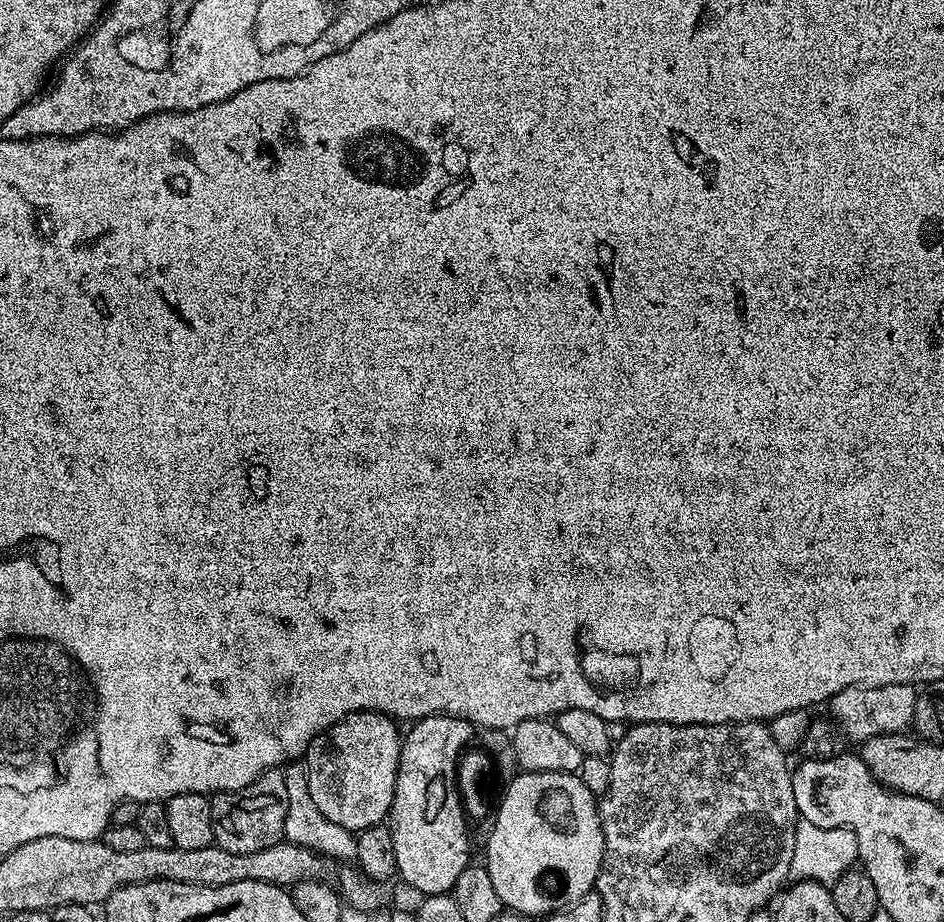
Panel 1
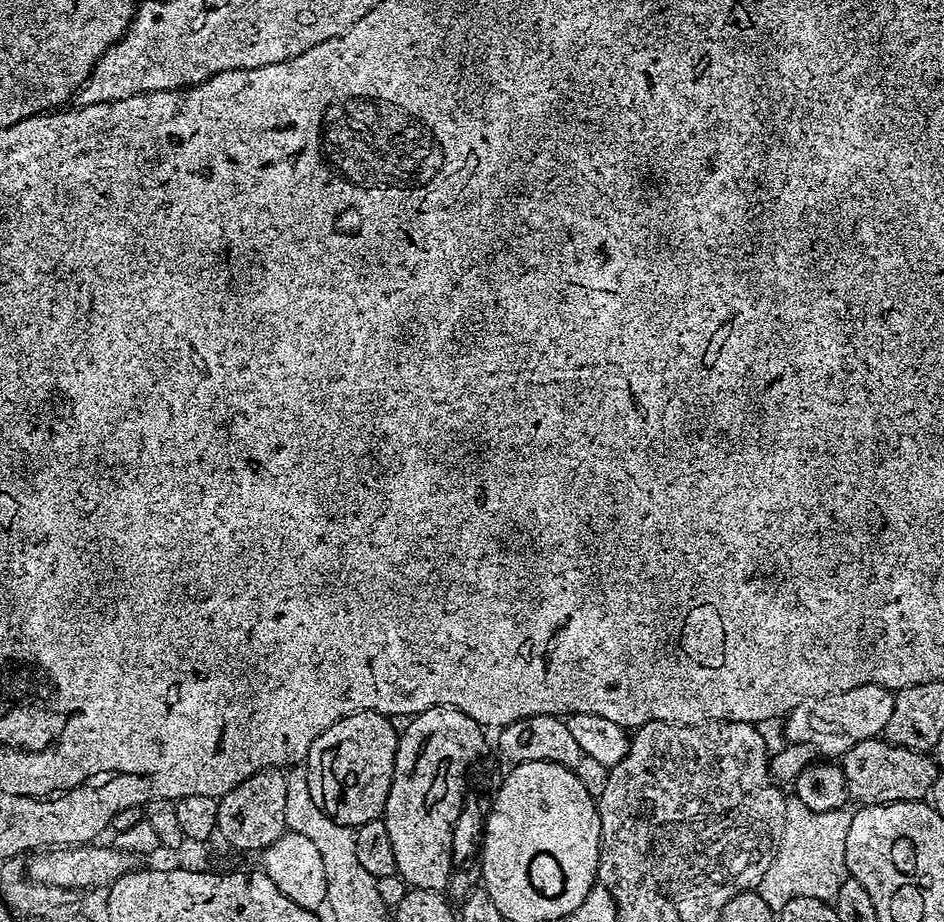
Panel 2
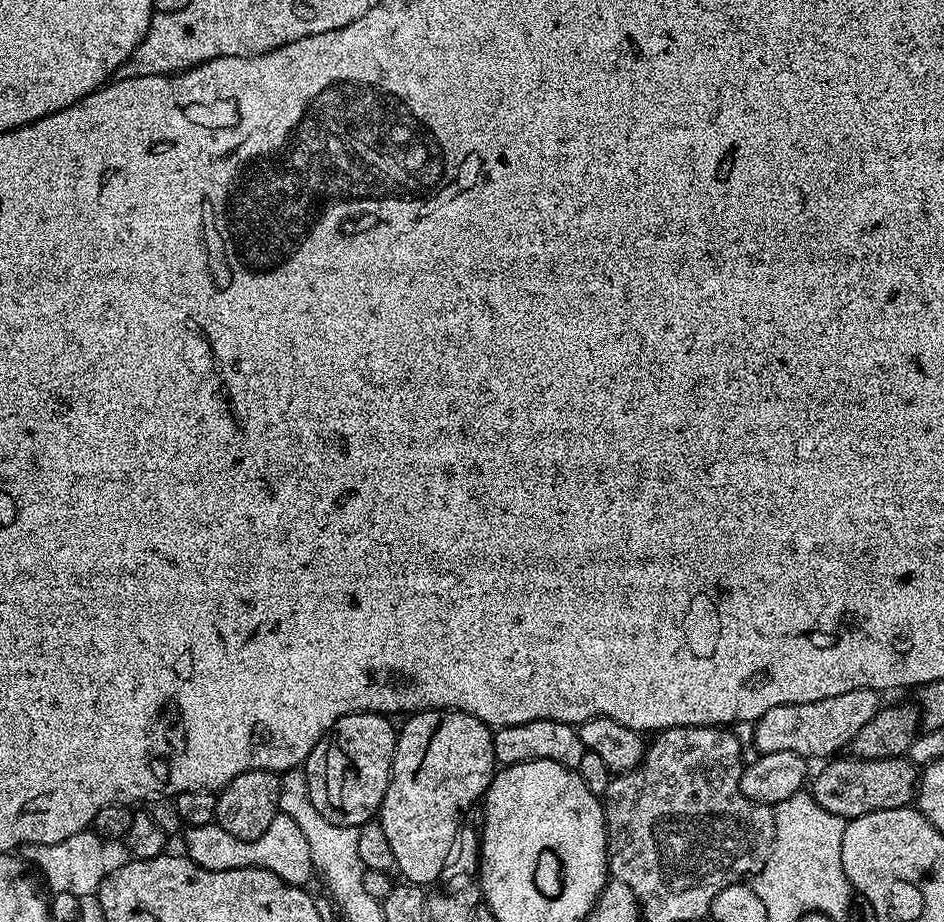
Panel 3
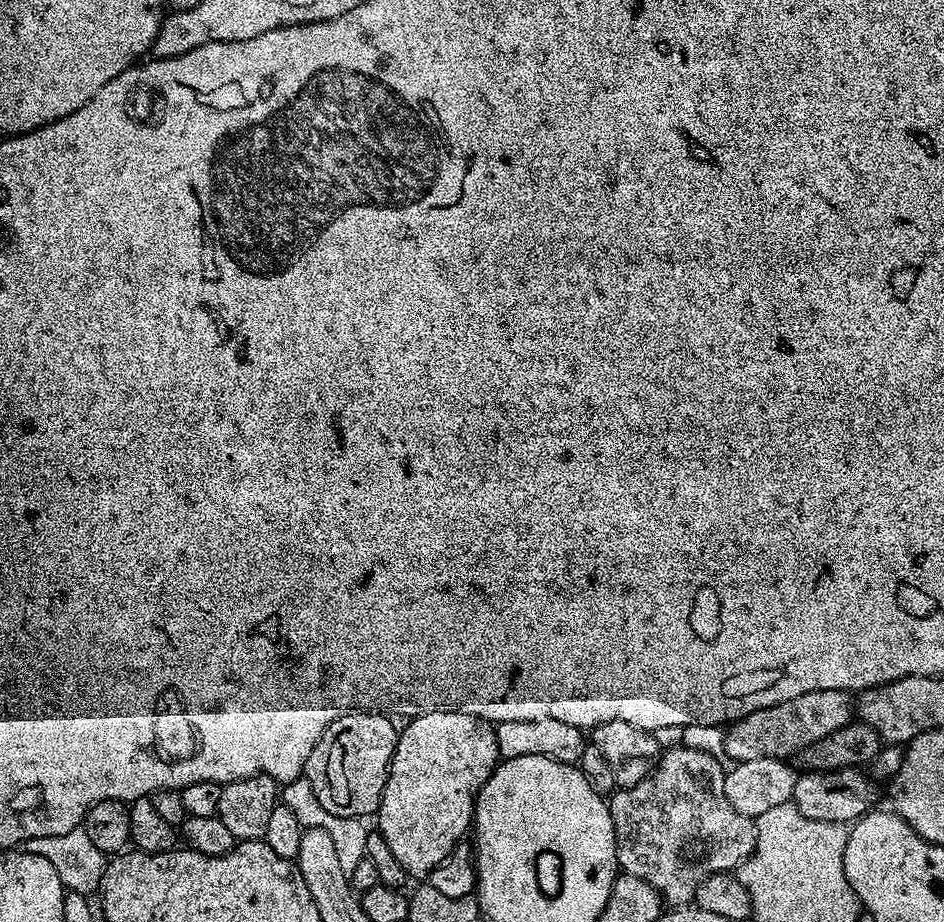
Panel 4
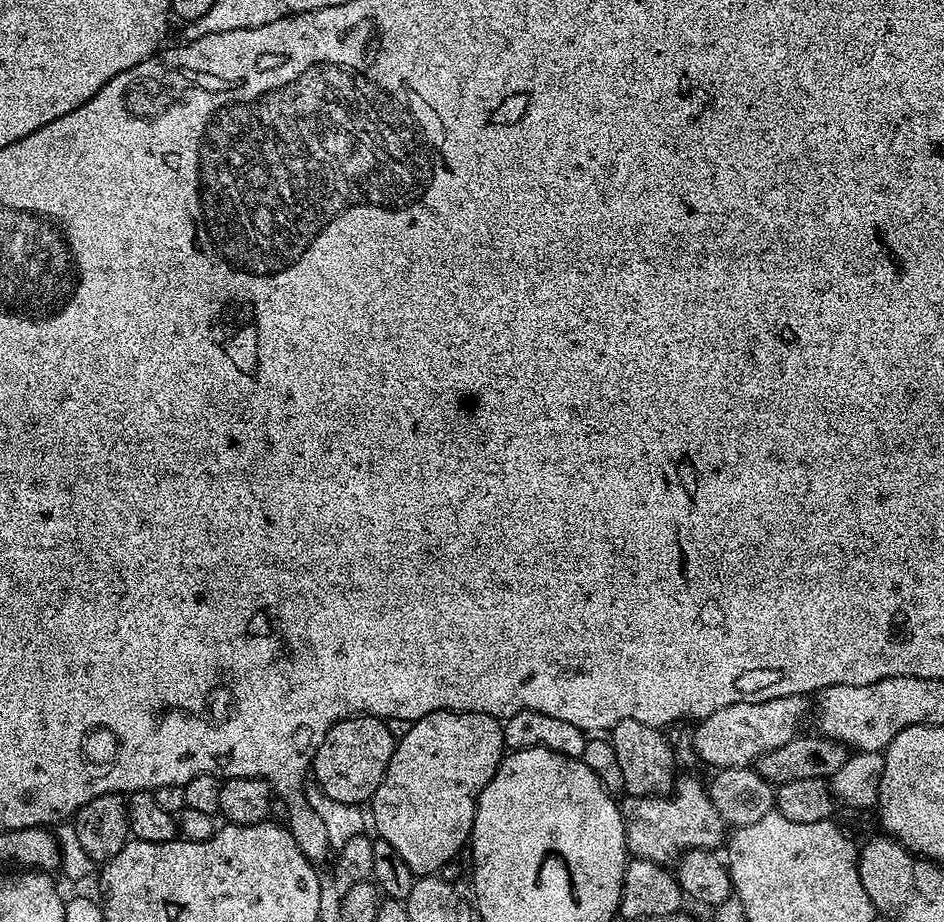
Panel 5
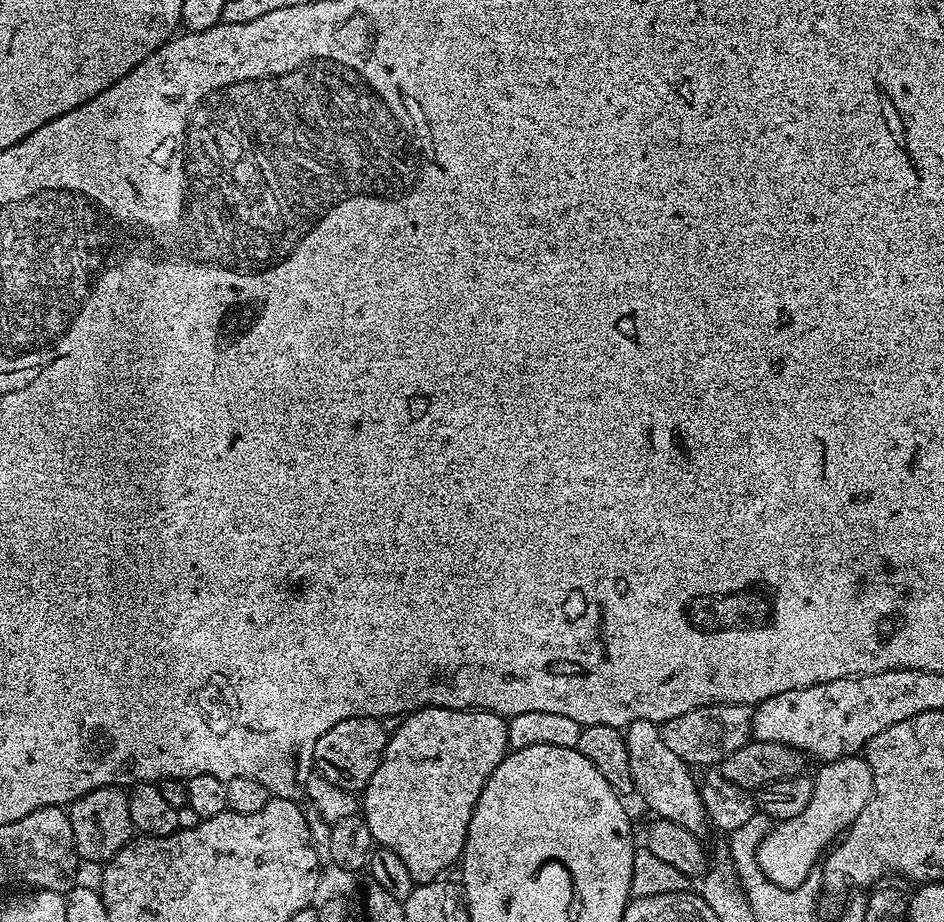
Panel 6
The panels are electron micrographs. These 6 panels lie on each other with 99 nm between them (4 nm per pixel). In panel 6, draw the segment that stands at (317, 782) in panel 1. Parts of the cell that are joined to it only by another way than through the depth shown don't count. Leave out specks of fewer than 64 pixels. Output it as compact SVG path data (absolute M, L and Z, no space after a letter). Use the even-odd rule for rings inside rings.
M355 716L330 726L330 730L318 738L312 751L315 771L330 778L334 786L342 786L342 790L363 793L370 778L374 778L374 770L378 770L378 762L382 758L384 747L388 745L389 733L384 732L380 724L383 723L379 719L370 716Z

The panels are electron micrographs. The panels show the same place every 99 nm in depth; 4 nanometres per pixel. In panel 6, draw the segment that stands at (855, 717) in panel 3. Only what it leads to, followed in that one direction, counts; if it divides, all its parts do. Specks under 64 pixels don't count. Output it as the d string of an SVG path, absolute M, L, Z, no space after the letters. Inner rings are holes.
M707 704L701 708L690 710L678 718L665 720L660 725L662 742L666 742L666 746L670 746L670 750L674 750L674 754L678 754L678 758L685 760L689 766L697 766L696 764L716 766L719 765L721 760L724 760L730 754L734 754L734 750L738 750L748 743L752 736L752 714L753 709L747 704Z

